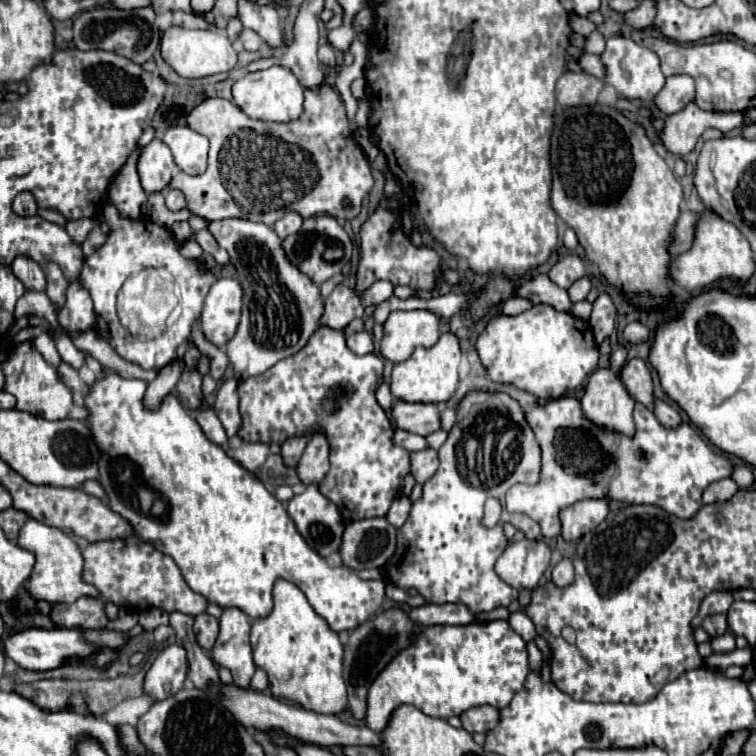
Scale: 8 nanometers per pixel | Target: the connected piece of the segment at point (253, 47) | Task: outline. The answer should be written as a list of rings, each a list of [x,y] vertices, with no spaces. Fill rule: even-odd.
[[[243,30],[241,38],[239,38],[239,44],[241,44],[245,50],[251,50],[251,52],[257,52],[257,50],[265,48],[261,36],[257,36],[253,30]]]

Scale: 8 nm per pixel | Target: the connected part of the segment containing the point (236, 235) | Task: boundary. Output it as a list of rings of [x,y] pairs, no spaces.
[[[225,218],[209,222],[209,232],[227,250],[229,264],[237,272],[243,288],[241,322],[235,336],[227,342],[227,356],[235,378],[245,380],[269,370],[279,360],[297,354],[317,330],[323,314],[323,300],[317,284],[287,258],[283,238],[273,228],[245,218]]]

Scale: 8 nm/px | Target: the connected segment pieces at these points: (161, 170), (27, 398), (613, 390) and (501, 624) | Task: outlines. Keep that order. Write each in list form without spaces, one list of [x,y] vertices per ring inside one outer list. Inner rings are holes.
[[[153,138],[153,142],[143,148],[137,170],[145,194],[155,194],[163,192],[169,186],[177,164],[173,160],[171,150],[159,138]]]
[[[31,342],[17,344],[13,356],[3,364],[3,372],[5,372],[3,390],[7,390],[17,398],[17,410],[41,416],[45,420],[65,420],[73,410],[71,390],[61,382],[59,372],[43,360],[43,356],[33,348]]]
[[[597,368],[585,386],[585,394],[581,398],[581,410],[583,416],[593,422],[595,426],[601,426],[601,430],[605,432],[619,432],[625,436],[633,436],[635,434],[635,422],[633,422],[633,408],[635,408],[635,400],[627,394],[621,378],[607,370],[607,368]]]
[[[507,620],[469,626],[429,626],[425,636],[413,648],[401,652],[371,684],[365,722],[373,732],[381,734],[391,714],[403,704],[417,706],[427,716],[445,720],[483,704],[501,710],[523,688],[527,674],[527,644]]]

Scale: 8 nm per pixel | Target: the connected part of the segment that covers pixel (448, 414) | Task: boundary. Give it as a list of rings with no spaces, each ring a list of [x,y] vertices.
[[[443,406],[443,408],[441,408],[441,426],[443,426],[443,430],[449,432],[449,430],[455,426],[455,422],[457,422],[457,414],[455,414],[455,410]]]

